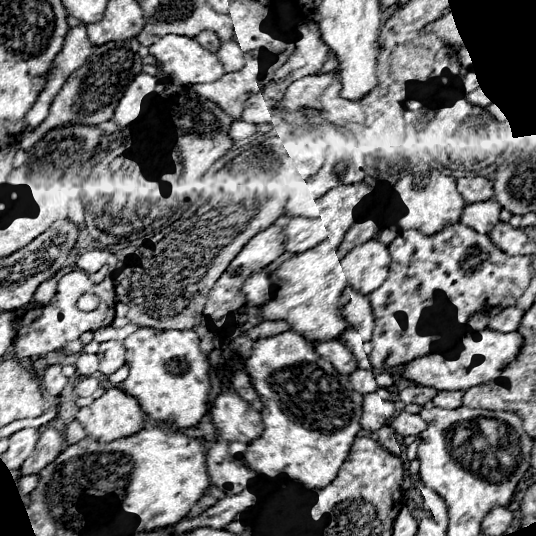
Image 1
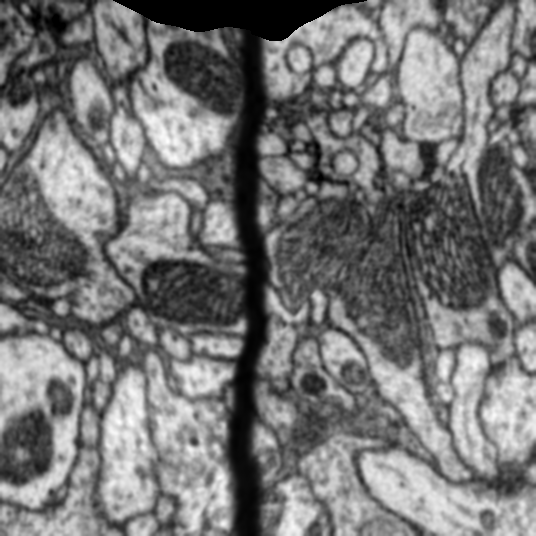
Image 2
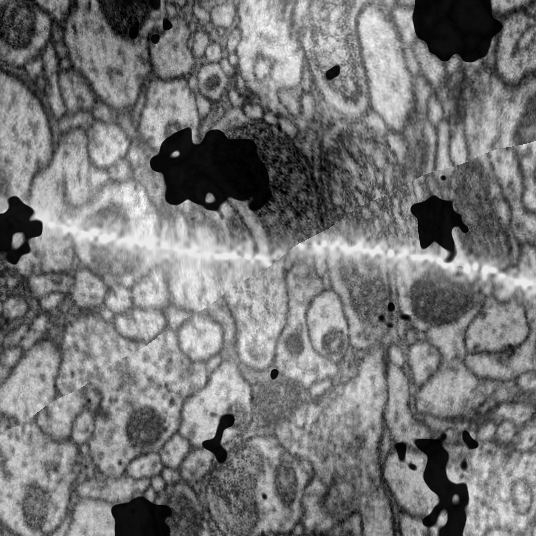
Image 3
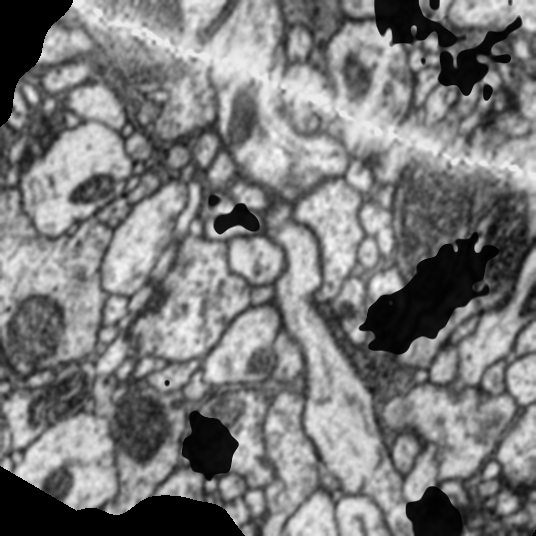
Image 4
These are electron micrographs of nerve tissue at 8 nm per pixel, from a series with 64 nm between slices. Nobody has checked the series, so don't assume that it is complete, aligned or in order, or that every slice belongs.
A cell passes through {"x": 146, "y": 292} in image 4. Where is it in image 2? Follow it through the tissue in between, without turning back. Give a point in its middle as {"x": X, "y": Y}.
{"x": 165, "y": 510}

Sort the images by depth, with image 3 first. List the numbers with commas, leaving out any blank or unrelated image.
3, 1, 2, 4

